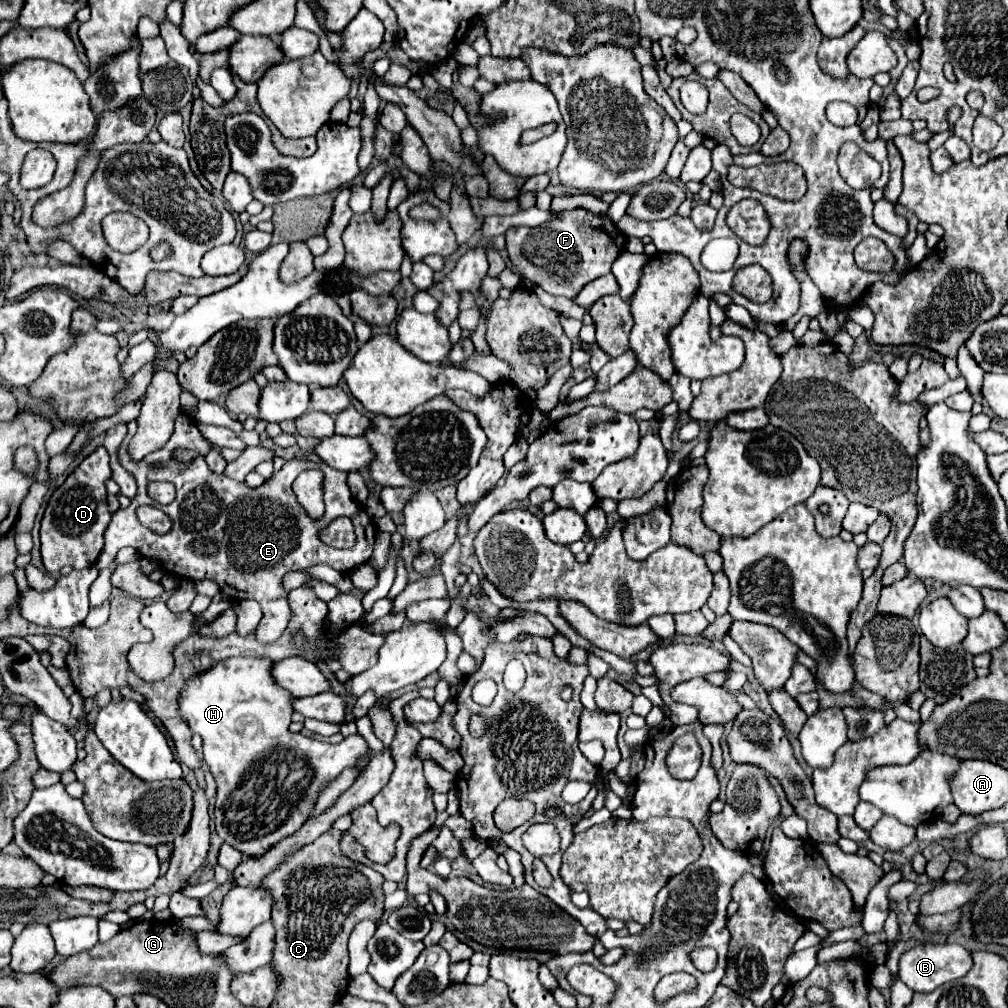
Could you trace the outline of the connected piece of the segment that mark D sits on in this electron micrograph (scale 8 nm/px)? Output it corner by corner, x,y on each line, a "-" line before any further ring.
98,447
66,477
66,481
48,499
40,529
42,563
48,573
58,573
64,565
78,569
96,563
104,545
104,531
112,517
106,503
106,481
110,475
110,455
106,447

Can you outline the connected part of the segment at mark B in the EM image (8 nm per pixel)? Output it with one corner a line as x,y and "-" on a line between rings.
920,945
914,947
910,951
906,951
900,957
900,967
898,967
898,979
904,981
908,987
912,987
912,991
920,991
920,993
930,993
936,987
964,977
972,967
972,955
970,951
966,951
962,945

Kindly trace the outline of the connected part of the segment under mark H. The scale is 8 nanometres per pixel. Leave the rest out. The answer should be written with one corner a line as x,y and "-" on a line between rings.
232,657
218,663
212,671
190,679
180,697
180,713
192,731
202,735
204,761
216,779
216,833
246,857
262,857
272,845
294,835
306,823
308,811
312,811
312,803
316,803
316,795
320,795
324,783
328,783
332,775
340,775
348,763
356,763
364,751
370,751
368,743
360,735
352,735
338,745
330,745
302,737
300,733
290,733
288,725
294,713
294,697
274,681
272,667
274,661
270,657

